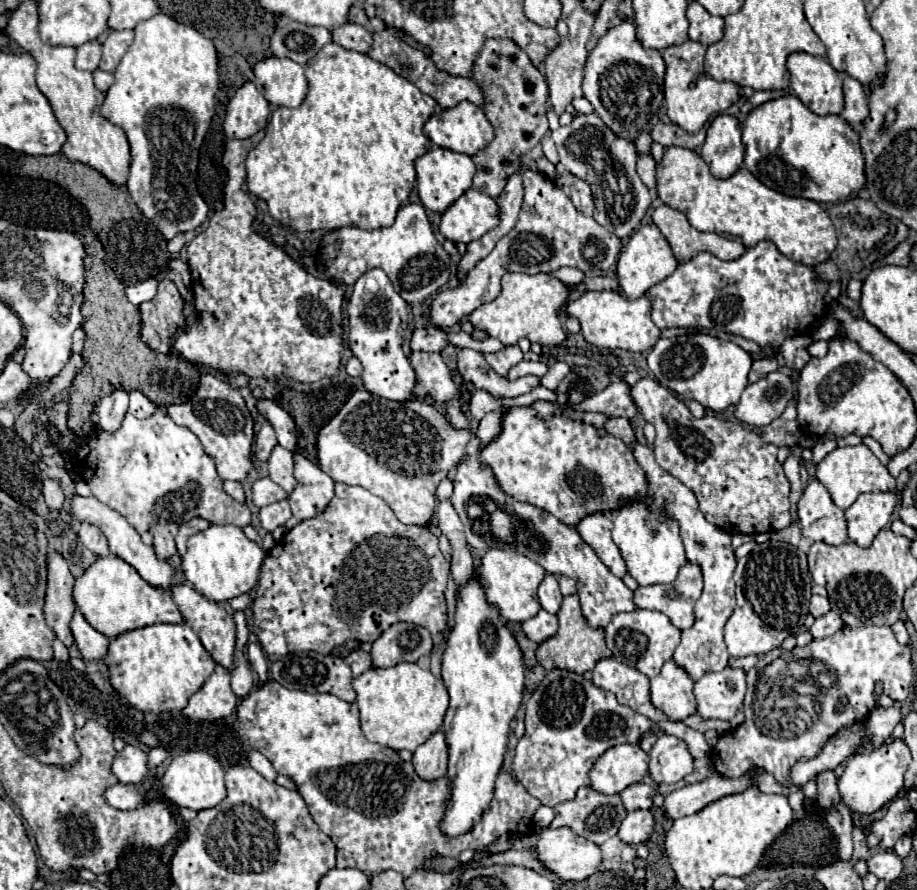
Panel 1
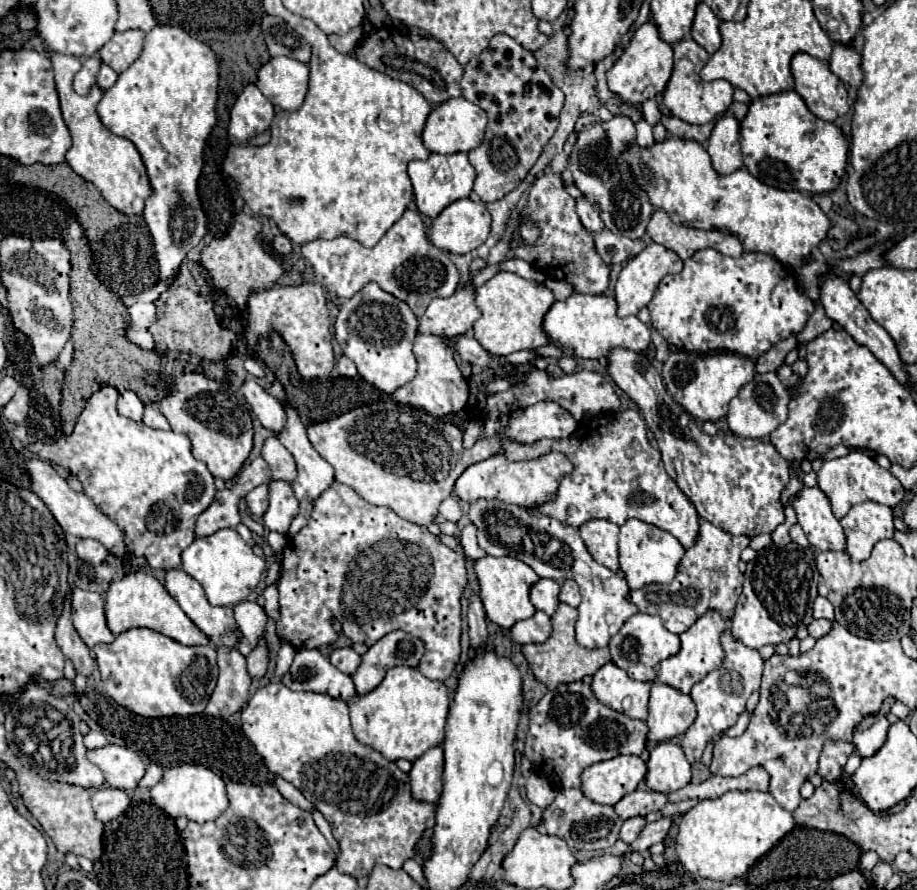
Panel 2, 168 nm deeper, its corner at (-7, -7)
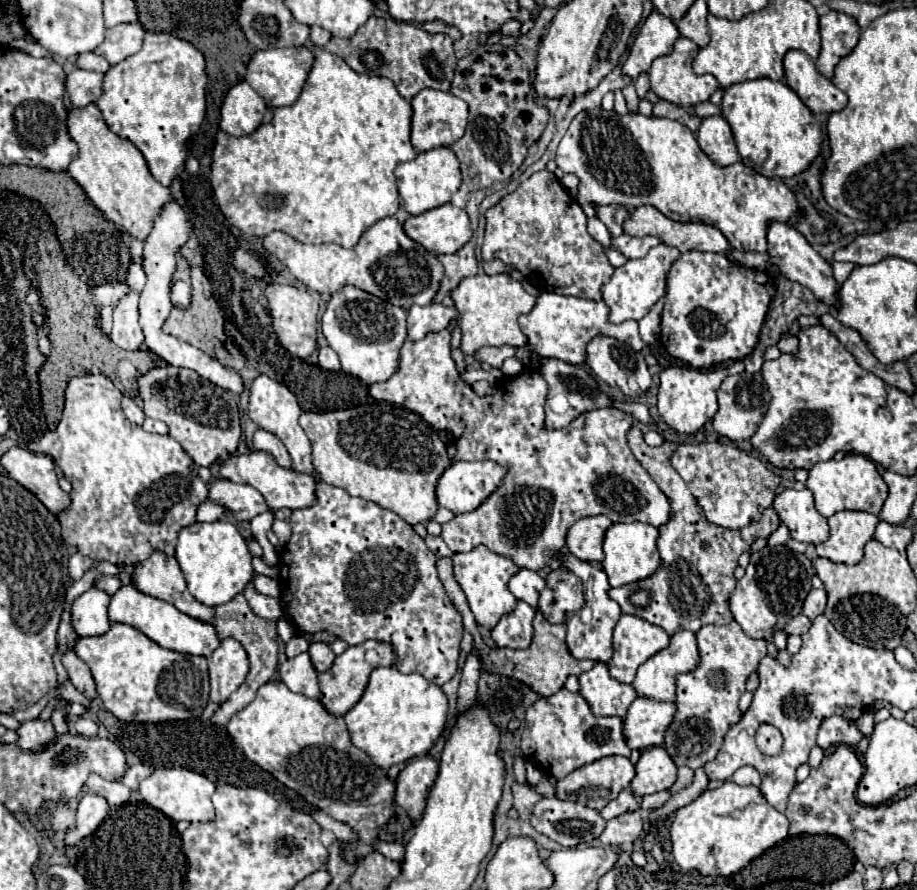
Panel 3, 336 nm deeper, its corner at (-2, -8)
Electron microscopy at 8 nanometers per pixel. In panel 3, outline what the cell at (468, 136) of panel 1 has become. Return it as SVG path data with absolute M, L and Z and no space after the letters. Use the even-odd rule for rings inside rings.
M426 88L418 92L418 96L410 100L410 104L412 104L412 146L418 152L432 150L438 146L450 146L458 138L462 138L468 124L468 108L464 100L456 98L450 92Z

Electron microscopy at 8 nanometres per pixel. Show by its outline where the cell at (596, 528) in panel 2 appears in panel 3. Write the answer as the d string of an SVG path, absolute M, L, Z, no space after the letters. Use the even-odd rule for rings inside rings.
M588 516L574 522L566 534L566 548L580 560L602 562L602 540L610 524L612 522L606 516Z

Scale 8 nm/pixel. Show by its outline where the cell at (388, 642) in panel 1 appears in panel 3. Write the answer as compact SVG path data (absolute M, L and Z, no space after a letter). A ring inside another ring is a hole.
M366 640L362 644L350 646L348 650L344 650L342 654L338 654L334 658L334 664L330 666L330 670L322 672L318 676L320 682L320 702L322 706L334 714L334 716L344 716L362 696L362 692L366 690L368 684L368 676L374 668L378 666L392 666L394 664L394 648L390 644L384 642L376 642L376 640Z

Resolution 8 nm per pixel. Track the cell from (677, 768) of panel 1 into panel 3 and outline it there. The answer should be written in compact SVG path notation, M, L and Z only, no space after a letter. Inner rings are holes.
M662 746L644 750L634 768L636 776L630 784L634 796L646 796L660 790L668 790L676 782L678 768Z

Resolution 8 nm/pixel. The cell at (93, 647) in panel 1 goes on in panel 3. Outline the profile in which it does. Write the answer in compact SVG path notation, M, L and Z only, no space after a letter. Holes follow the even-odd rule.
M90 588L72 606L72 624L78 636L102 636L110 630L110 596L104 590Z

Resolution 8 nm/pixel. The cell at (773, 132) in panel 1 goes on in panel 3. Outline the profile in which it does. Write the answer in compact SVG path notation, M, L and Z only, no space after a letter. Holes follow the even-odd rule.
M770 78L732 84L724 90L722 116L728 120L742 162L768 178L790 178L820 154L822 128L798 94Z

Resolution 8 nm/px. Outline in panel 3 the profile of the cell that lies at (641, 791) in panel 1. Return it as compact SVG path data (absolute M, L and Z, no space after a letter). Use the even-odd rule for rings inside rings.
M626 788L626 790L620 792L618 798L610 800L610 802L600 810L600 816L602 816L604 820L612 820L612 818L616 818L616 816L620 816L620 814L624 814L624 812L634 812L634 810L638 810L638 800L634 798L632 790Z

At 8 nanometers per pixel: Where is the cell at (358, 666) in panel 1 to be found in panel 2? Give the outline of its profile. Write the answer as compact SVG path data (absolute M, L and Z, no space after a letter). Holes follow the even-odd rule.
M347 647L347 649L335 649L329 661L331 661L339 671L343 671L343 673L347 673L347 675L353 675L353 673L359 669L361 655L355 653L351 647Z

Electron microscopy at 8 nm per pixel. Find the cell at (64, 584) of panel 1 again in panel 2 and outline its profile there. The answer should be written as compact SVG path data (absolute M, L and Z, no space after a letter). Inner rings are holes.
M71 591L67 593L63 613L57 621L55 641L57 641L59 649L63 651L63 655L73 661L77 673L83 673L85 677L89 677L91 671L93 671L95 661L91 657L91 649L83 643L83 639L79 639L79 635L77 635L73 623L71 623Z

